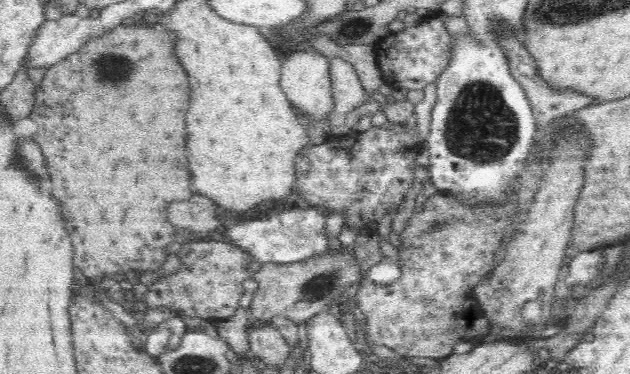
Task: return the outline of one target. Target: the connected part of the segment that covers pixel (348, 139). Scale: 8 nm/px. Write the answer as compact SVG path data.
M389 122L385 128L372 126L364 132L350 130L341 136L329 136L330 141L322 145L304 146L296 157L296 189L302 195L298 203L322 210L328 215L338 213L346 216L345 225L356 230L357 235L363 232L376 231L377 222L385 215L394 217L402 205L408 191L413 187L414 171L418 169L416 157L426 147L426 141L420 140L415 127Z

